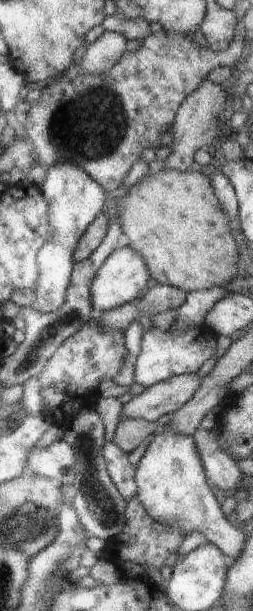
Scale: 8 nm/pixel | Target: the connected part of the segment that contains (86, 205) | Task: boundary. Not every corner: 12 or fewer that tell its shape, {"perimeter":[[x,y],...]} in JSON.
{"perimeter":[[72,162],[40,190],[56,237],[36,254],[31,308],[59,310],[103,189]]}

